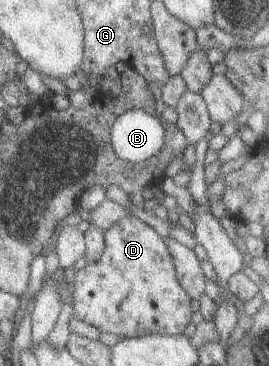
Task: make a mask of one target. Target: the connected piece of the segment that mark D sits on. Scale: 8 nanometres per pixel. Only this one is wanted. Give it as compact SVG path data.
M127 215L103 232L101 239L102 249L97 260L85 263L85 267L75 271L73 279L70 279L70 283L73 284L72 317L99 330L103 329L103 323L107 321L107 313L113 313L121 324L126 324L126 317L135 315L137 327L148 334L180 335L191 322L191 301L177 282L171 257L162 241L163 237L149 225Z

